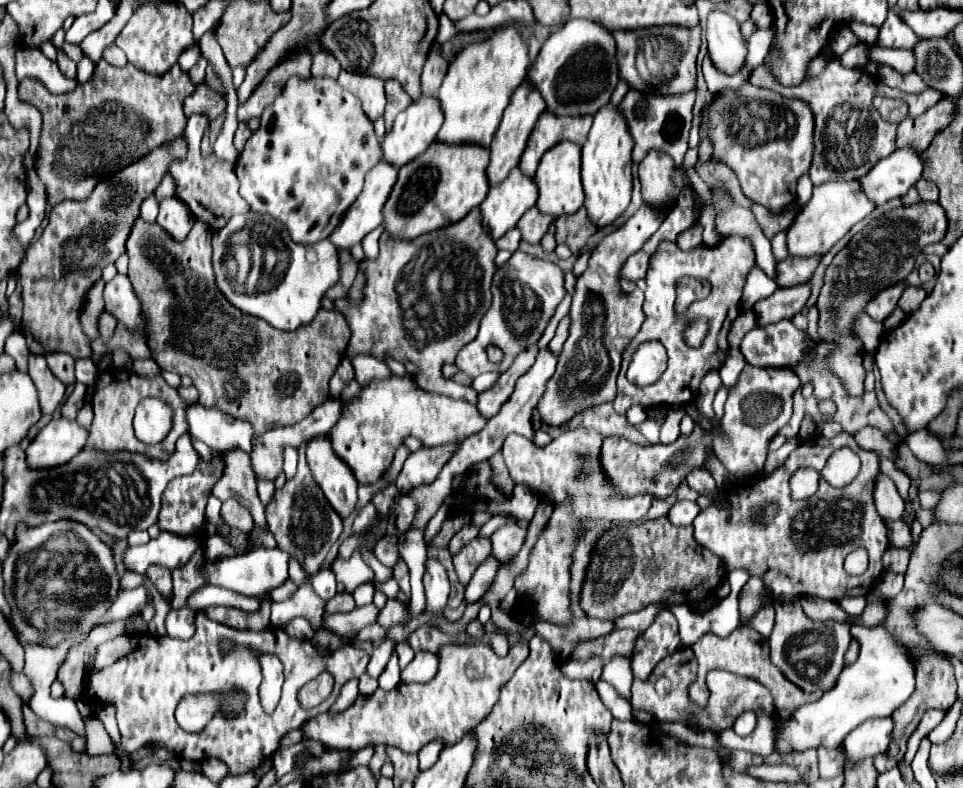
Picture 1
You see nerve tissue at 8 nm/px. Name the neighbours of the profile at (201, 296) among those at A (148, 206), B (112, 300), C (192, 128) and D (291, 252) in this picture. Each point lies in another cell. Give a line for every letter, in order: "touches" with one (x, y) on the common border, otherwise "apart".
A: touches (146, 220)
B: touches (141, 305)
C: touches (204, 222)
D: touches (240, 309)

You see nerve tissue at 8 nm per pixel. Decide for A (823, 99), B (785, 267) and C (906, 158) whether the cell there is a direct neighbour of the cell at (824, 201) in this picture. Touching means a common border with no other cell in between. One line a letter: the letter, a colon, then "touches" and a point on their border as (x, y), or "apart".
A: touches (834, 181)
B: touches (804, 257)
C: touches (864, 194)

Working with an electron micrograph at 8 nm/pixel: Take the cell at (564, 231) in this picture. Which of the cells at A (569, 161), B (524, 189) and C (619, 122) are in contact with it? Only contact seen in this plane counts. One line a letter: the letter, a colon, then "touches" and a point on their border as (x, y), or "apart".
A: touches (568, 213)
B: apart
C: touches (588, 218)

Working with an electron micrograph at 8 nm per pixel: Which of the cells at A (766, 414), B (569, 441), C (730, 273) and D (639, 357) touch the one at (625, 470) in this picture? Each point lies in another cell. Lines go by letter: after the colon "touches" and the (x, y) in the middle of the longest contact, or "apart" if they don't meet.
A: touches (718, 436)
B: touches (599, 465)
C: touches (701, 379)
D: apart

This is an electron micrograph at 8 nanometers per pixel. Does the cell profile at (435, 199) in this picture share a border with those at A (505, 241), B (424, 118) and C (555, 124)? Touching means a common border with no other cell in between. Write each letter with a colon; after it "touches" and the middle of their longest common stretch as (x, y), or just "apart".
A: apart
B: touches (416, 156)
C: apart

